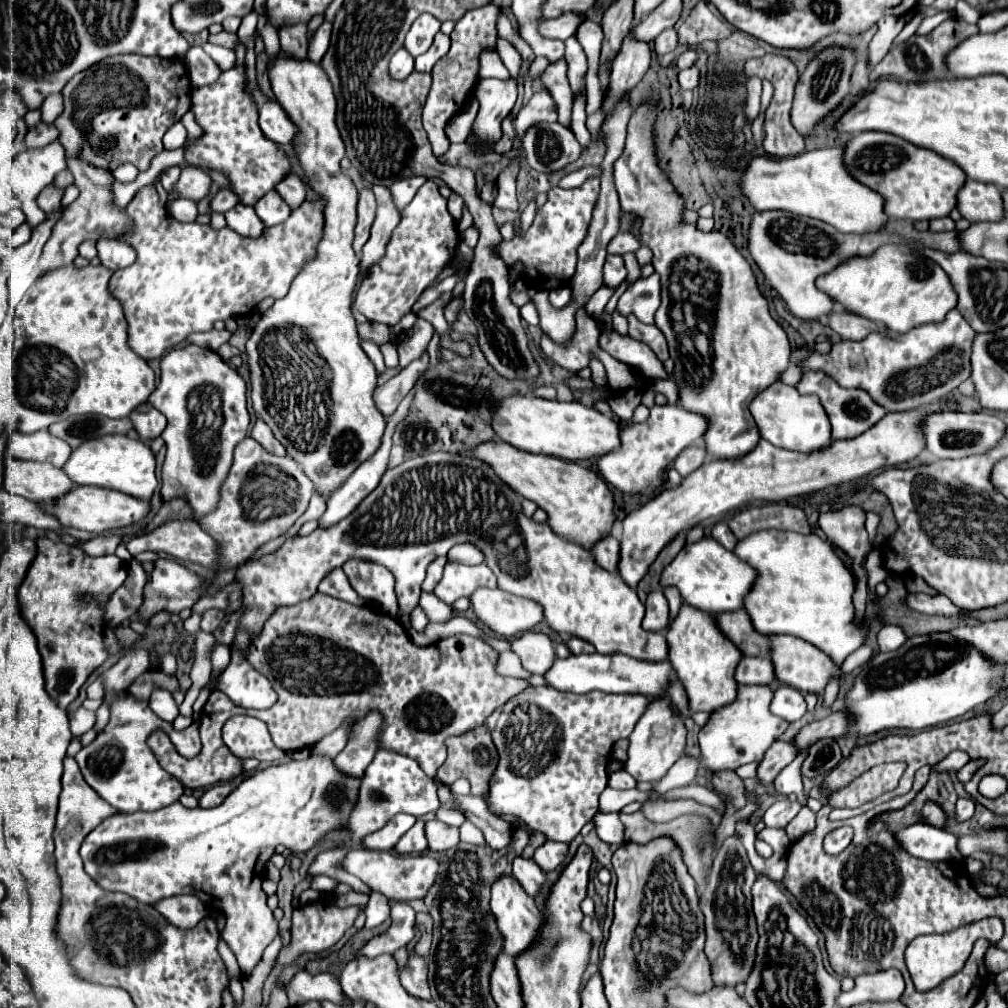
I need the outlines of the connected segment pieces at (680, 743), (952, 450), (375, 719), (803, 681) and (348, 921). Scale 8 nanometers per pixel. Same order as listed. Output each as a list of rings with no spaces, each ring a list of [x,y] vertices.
[[[669,697],[663,699],[651,699],[645,707],[641,719],[637,721],[633,733],[629,735],[629,759],[625,761],[625,769],[637,779],[637,781],[659,781],[665,777],[665,773],[671,769],[671,765],[683,755],[685,751],[685,723],[681,715],[673,711],[673,703]]]
[[[939,413],[923,423],[927,435],[927,449],[937,459],[963,459],[969,455],[983,455],[993,449],[1005,435],[1005,421],[993,413]]]
[[[367,715],[367,719],[363,719],[363,723],[355,727],[347,747],[333,759],[335,767],[343,775],[349,775],[353,779],[363,777],[363,771],[379,749],[375,743],[375,731],[379,731],[379,715]]]
[[[771,635],[771,659],[775,663],[775,673],[781,683],[787,683],[799,691],[805,693],[823,693],[827,683],[831,679],[841,681],[845,673],[841,671],[841,665],[837,665],[831,657],[827,657],[823,651],[819,651],[815,645],[793,637],[793,635]]]
[[[323,901],[295,907],[293,909],[293,927],[291,927],[291,937],[293,939],[291,939],[291,945],[285,947],[279,953],[277,963],[289,963],[295,957],[299,957],[301,953],[319,953],[319,951],[329,949],[331,945],[335,945],[345,935],[345,931],[353,927],[355,919],[361,911],[363,909],[357,907],[357,905],[347,907],[347,909],[339,909],[333,903],[323,903]]]

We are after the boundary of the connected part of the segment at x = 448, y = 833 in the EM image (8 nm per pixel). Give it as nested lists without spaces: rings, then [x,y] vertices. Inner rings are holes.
[[[435,819],[425,823],[425,835],[429,841],[429,849],[435,853],[451,849],[451,847],[455,847],[455,843],[459,843],[459,829],[449,827],[449,825],[435,821]]]

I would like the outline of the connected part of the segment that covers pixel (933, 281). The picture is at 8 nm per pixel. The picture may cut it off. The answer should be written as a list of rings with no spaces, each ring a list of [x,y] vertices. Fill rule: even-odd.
[[[881,247],[873,257],[849,259],[829,275],[821,275],[817,287],[831,295],[831,299],[837,299],[847,311],[881,323],[895,333],[907,333],[927,323],[941,323],[957,305],[957,293],[947,273],[935,261],[917,255],[909,247]]]

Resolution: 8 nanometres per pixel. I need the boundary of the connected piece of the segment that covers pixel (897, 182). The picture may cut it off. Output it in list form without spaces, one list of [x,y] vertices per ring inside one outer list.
[[[881,131],[855,135],[847,143],[845,163],[855,179],[887,199],[885,211],[891,219],[931,221],[937,217],[947,217],[957,207],[957,193],[967,181],[967,175],[953,161],[937,155],[931,149],[917,147],[897,135]]]

